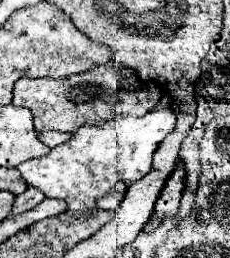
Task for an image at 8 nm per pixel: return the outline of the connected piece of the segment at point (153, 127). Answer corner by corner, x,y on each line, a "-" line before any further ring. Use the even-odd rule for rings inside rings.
171,106
139,118
119,116
93,126
85,124
73,132
71,140
51,148
45,158
21,162
17,170
29,186
39,188
47,198
65,200
69,214
91,216
97,210
97,198
113,192
117,182
137,182
151,170
153,152
173,128
175,112

